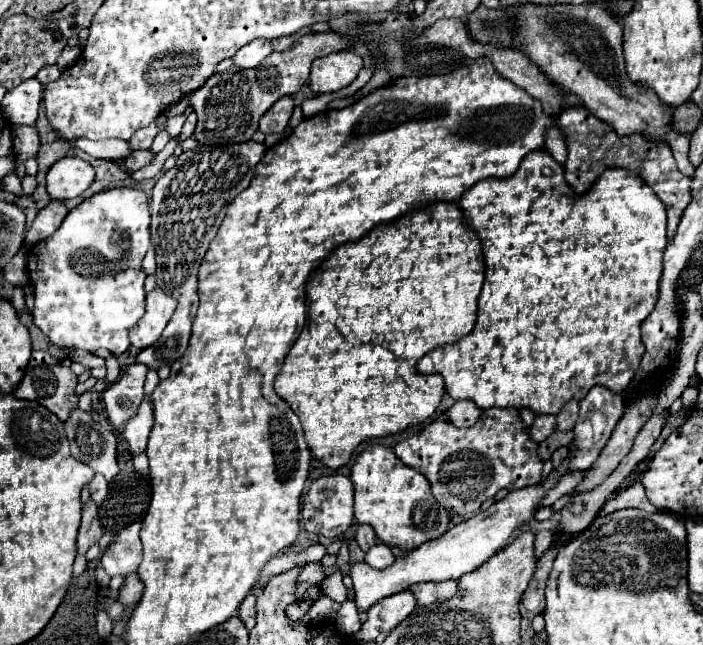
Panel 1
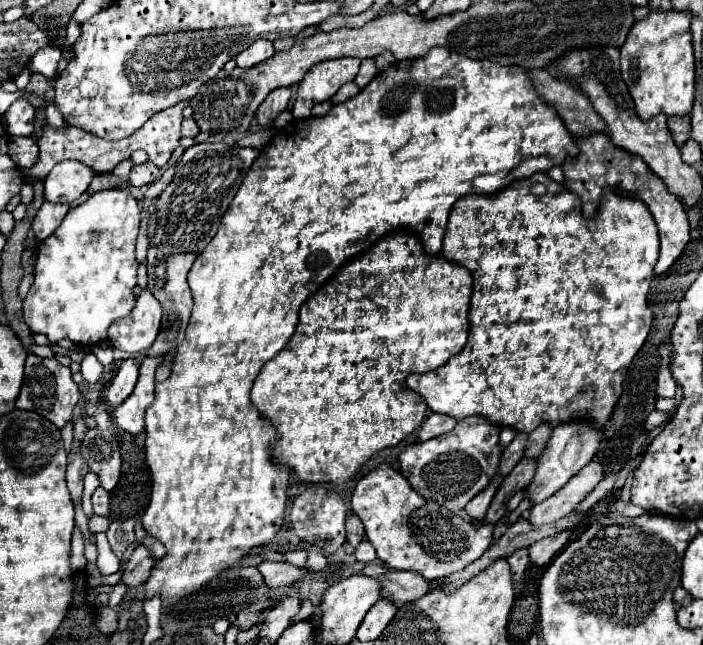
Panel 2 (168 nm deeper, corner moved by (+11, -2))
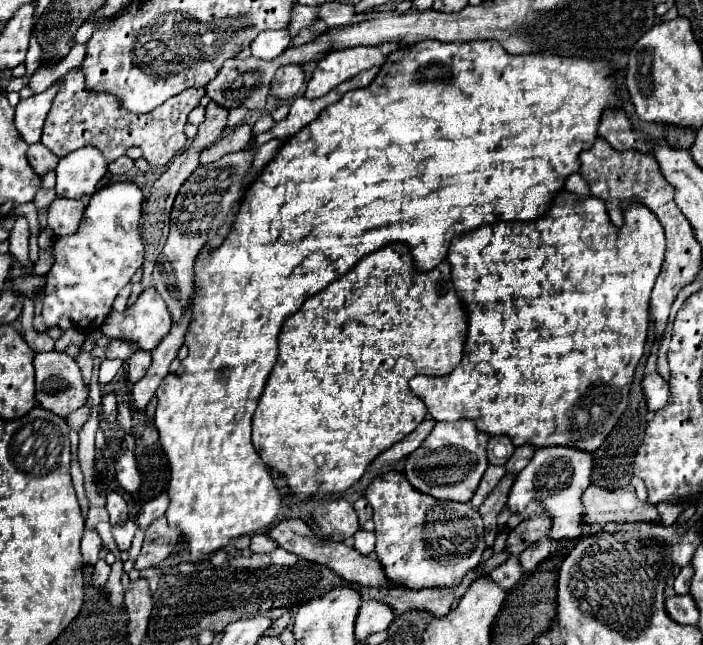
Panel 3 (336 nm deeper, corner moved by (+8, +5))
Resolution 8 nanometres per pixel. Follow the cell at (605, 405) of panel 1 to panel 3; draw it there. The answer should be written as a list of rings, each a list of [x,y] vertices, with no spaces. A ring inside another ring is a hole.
[[[552,446],[552,450],[536,450],[528,466],[520,472],[520,476],[516,476],[506,506],[512,514],[520,516],[548,516],[552,520],[552,528],[548,532],[550,540],[580,540],[590,534],[586,528],[582,528],[582,494],[590,486],[590,474],[592,454],[568,450],[562,446]]]

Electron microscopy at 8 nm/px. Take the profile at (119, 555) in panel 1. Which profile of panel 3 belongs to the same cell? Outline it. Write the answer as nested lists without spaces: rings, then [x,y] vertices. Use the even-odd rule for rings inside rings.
[[[128,520],[124,526],[114,526],[112,528],[112,534],[114,534],[114,540],[116,540],[120,552],[126,552],[130,548],[134,532],[136,532],[136,524],[132,520]]]

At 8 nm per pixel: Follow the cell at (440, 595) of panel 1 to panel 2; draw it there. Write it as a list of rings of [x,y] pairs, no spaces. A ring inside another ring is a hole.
[[[377,563],[363,565],[361,571],[367,575],[381,577],[381,583],[383,583],[381,597],[393,603],[401,603],[401,605],[411,603],[423,597],[425,593],[429,593],[431,583],[425,577],[421,577],[421,573],[415,573],[415,571],[393,571],[391,567],[377,565]]]

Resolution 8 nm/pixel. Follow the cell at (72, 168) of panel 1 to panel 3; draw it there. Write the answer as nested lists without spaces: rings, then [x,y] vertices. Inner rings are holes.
[[[80,148],[60,158],[56,166],[56,192],[60,198],[92,196],[106,172],[108,162],[98,148]]]

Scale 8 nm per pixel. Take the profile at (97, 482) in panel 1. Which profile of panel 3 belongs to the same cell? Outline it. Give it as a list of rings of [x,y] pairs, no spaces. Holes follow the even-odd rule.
[[[108,492],[106,510],[110,514],[110,524],[112,526],[120,526],[128,520],[128,506],[126,506],[126,502],[122,500],[122,496],[118,492]]]

